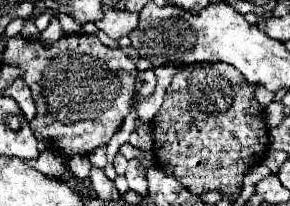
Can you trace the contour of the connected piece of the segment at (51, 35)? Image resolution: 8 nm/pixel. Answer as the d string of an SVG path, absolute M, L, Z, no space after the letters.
M53 16L53 18L51 18L51 22L49 22L49 26L47 26L47 30L45 30L45 32L41 32L39 40L41 40L41 42L45 42L45 44L49 44L49 42L55 42L57 38L61 38L63 34L65 34L65 32L61 30L59 20Z

